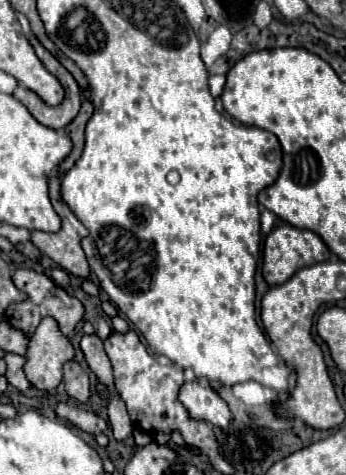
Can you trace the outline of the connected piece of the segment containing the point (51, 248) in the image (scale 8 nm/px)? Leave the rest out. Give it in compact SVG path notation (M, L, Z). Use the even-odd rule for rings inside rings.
M57 174L51 176L49 182L49 198L59 212L63 226L59 232L31 232L31 242L39 248L41 254L49 256L53 262L57 262L65 272L87 278L89 276L89 264L81 248L81 240L89 234L87 228L77 220L77 216L69 210L69 206L63 202L59 194L61 178Z

